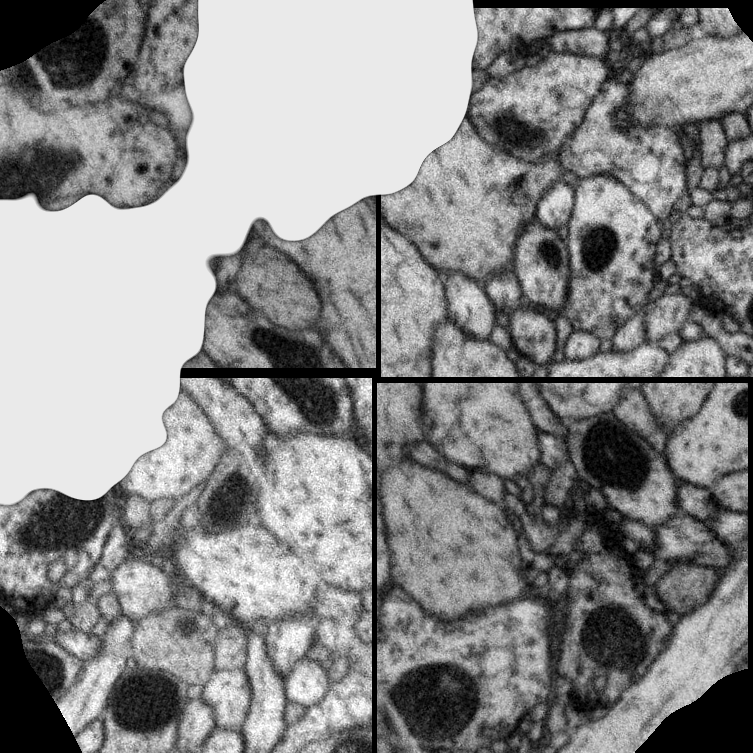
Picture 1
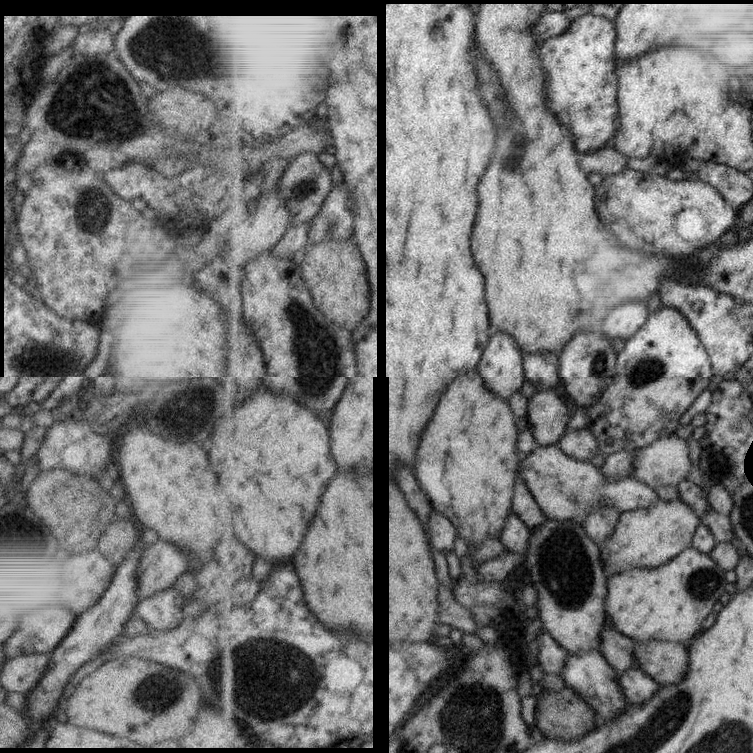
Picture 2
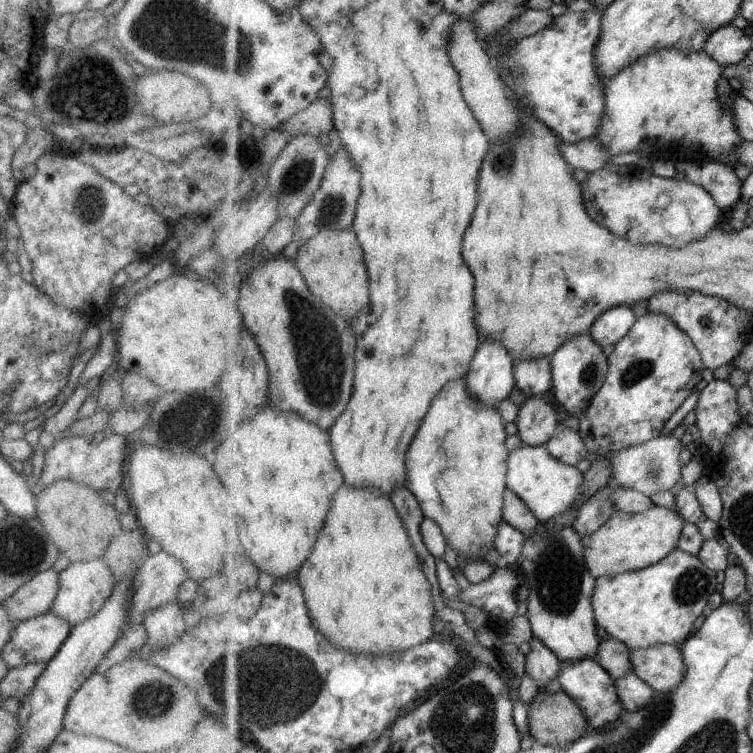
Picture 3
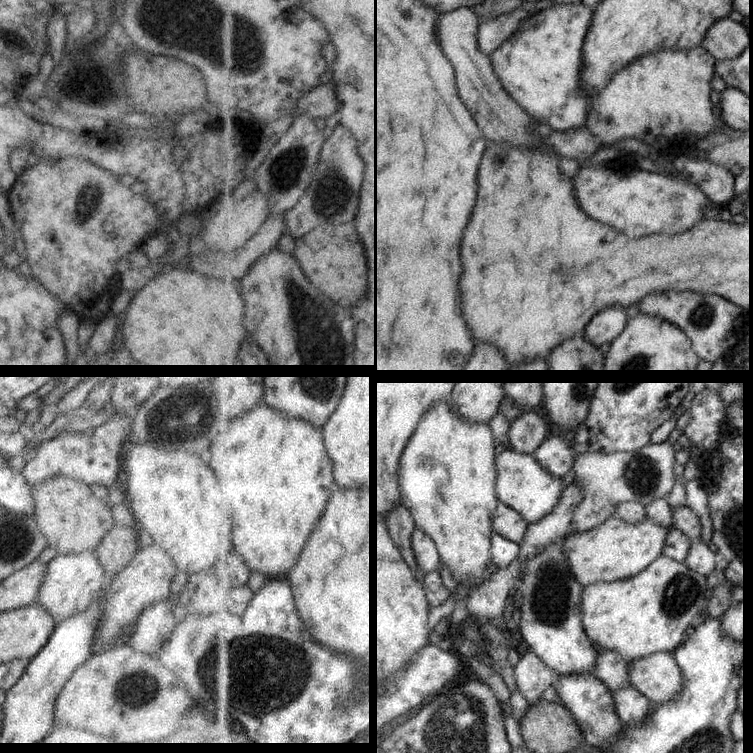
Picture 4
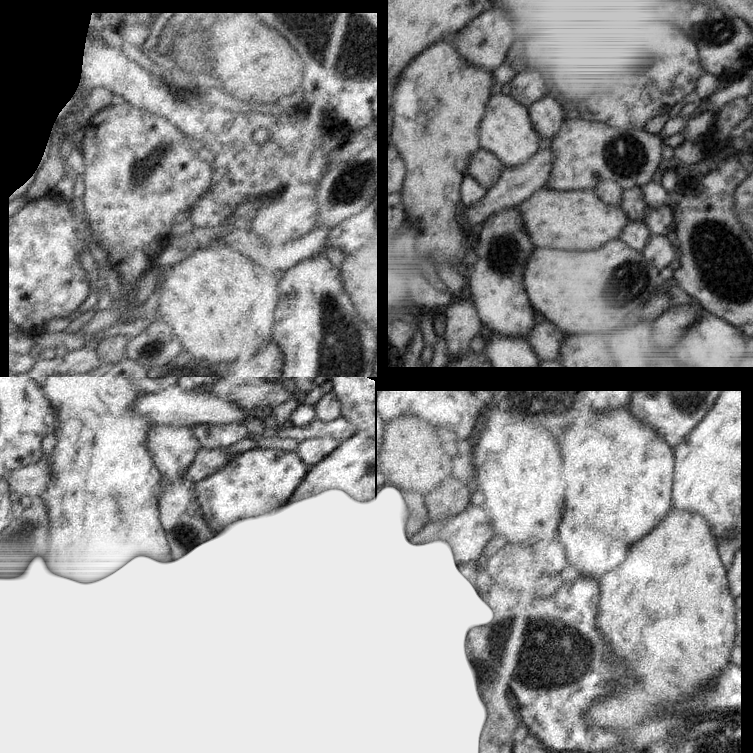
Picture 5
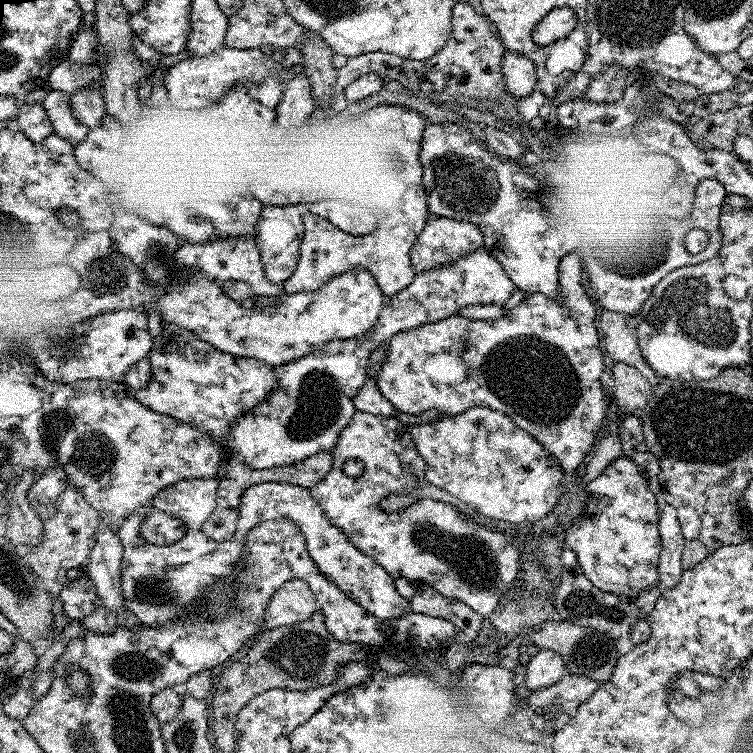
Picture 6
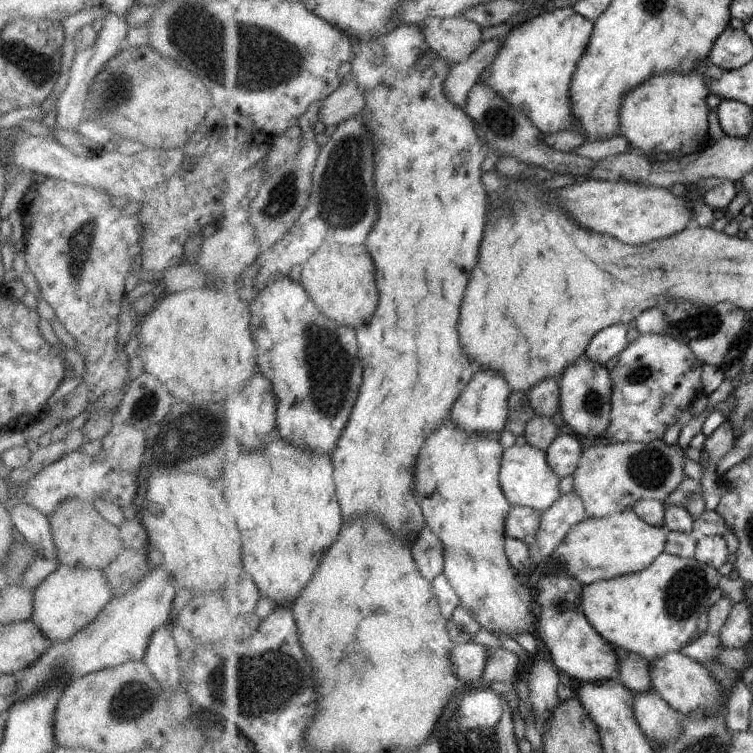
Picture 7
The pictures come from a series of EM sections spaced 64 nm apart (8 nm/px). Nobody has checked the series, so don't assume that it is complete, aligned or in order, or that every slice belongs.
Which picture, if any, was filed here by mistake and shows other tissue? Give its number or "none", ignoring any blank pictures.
6

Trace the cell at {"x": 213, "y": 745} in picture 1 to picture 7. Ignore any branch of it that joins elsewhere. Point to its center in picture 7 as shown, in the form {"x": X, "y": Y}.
{"x": 3, "y": 649}

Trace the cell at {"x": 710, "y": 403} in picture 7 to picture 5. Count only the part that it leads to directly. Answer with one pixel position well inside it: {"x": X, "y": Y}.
{"x": 742, "y": 86}

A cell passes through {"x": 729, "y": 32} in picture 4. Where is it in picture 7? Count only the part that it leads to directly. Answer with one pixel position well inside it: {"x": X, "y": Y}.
{"x": 735, "y": 49}

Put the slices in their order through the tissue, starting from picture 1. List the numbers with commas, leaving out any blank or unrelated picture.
1, 2, 3, 4, 5, 7

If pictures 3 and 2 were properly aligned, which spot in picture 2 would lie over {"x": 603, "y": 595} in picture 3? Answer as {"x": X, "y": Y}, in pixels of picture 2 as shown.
{"x": 615, "y": 595}

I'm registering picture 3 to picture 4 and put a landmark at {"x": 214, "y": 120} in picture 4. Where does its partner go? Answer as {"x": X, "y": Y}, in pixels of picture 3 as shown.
{"x": 217, "y": 132}

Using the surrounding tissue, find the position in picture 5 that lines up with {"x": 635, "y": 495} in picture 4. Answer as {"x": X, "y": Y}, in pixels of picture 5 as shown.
{"x": 613, "y": 173}

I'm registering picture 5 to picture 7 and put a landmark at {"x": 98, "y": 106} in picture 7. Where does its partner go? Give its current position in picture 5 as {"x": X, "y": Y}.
{"x": 194, "y": 51}

